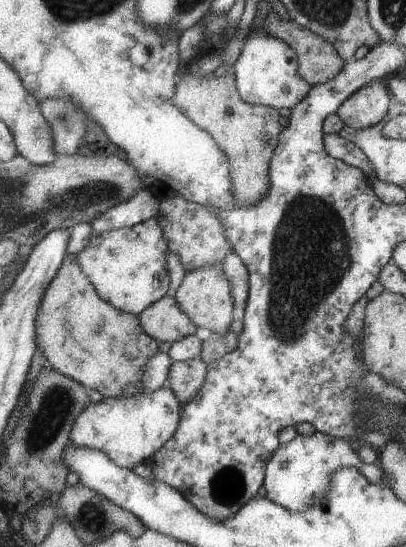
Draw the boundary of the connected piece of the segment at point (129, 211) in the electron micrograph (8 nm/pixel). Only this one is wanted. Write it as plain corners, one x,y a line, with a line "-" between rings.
147,187
139,189
133,197
129,197
126,201
119,201
105,213
99,213
89,222
90,227
93,231
105,232
109,229
130,227
155,217
158,197
152,195
150,191

